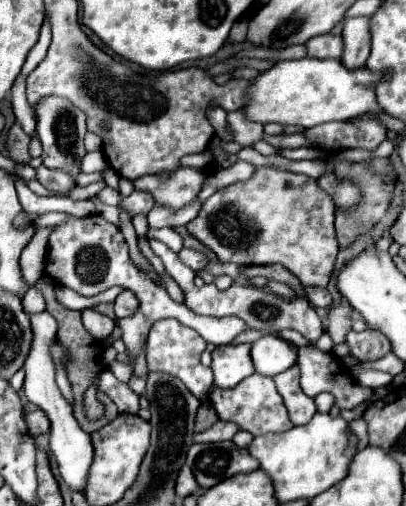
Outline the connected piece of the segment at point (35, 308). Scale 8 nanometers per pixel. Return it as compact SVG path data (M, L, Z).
M32 285L26 295L22 297L22 305L24 305L24 311L30 311L30 313L38 313L38 311L44 311L46 309L46 301L44 301L44 295L42 291Z

